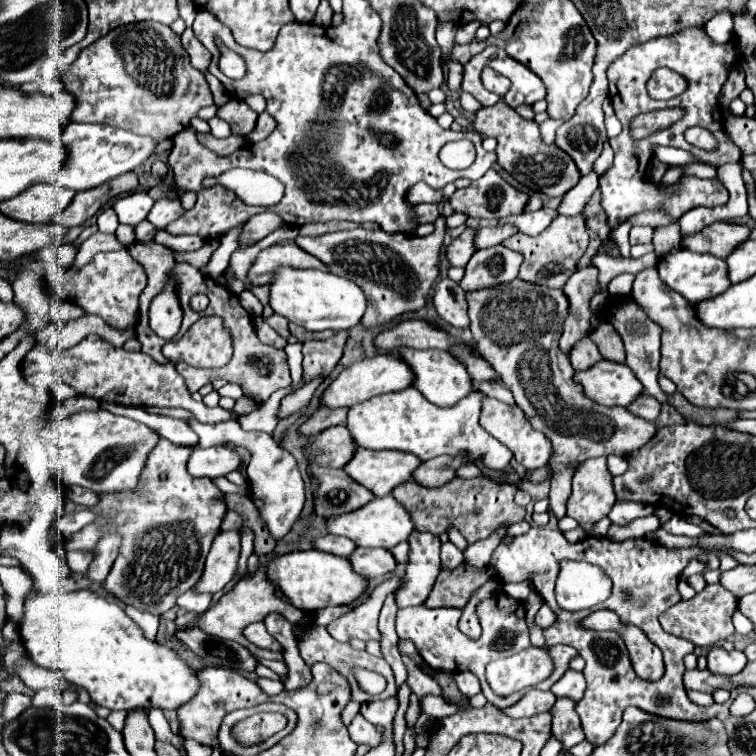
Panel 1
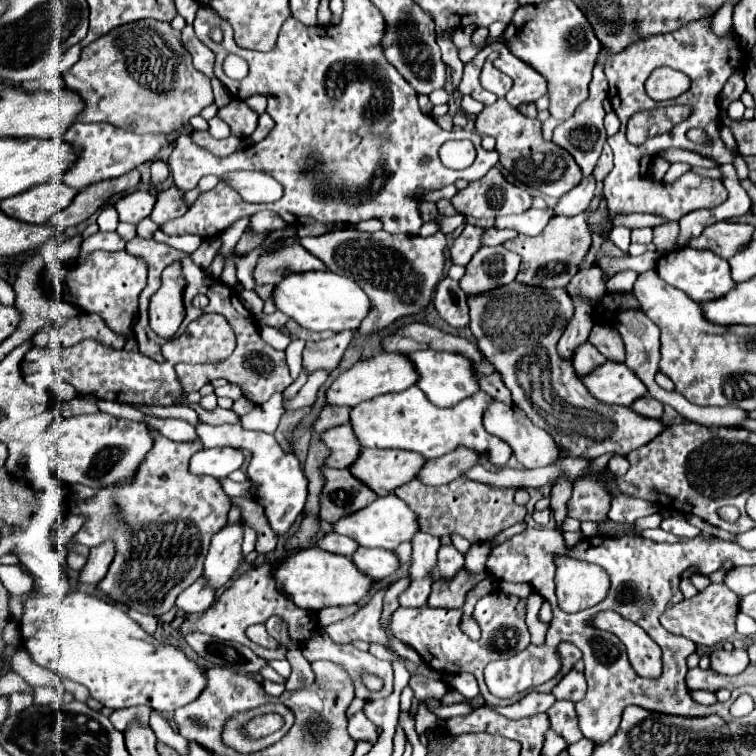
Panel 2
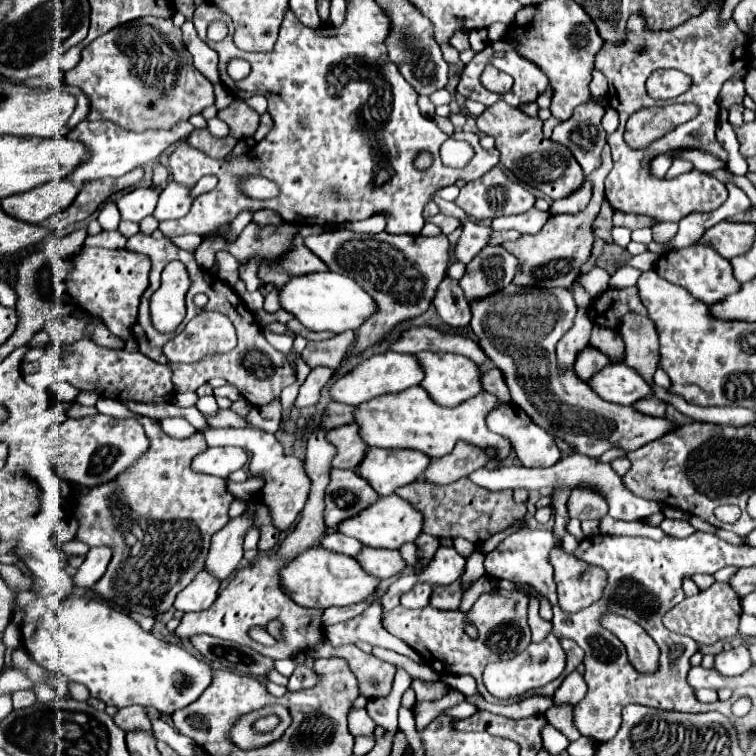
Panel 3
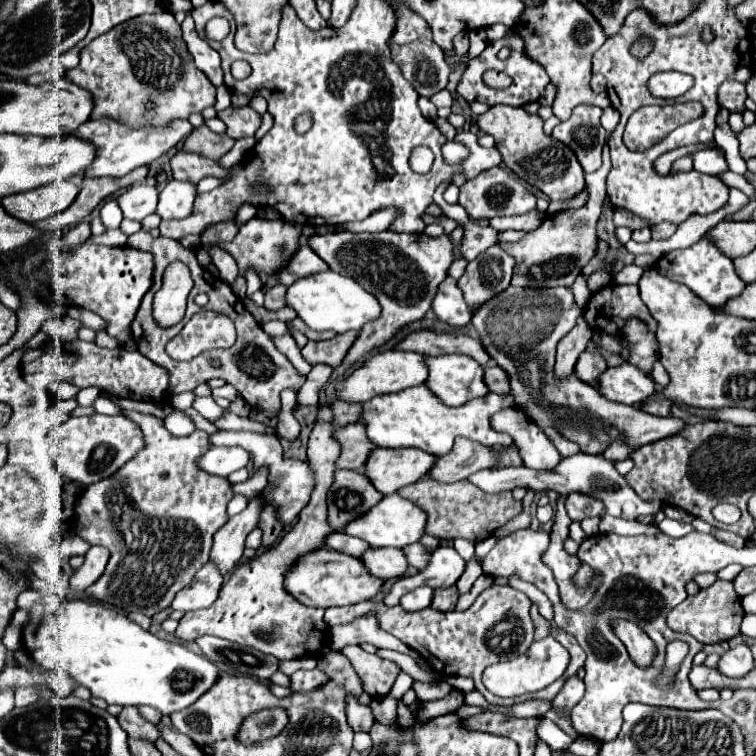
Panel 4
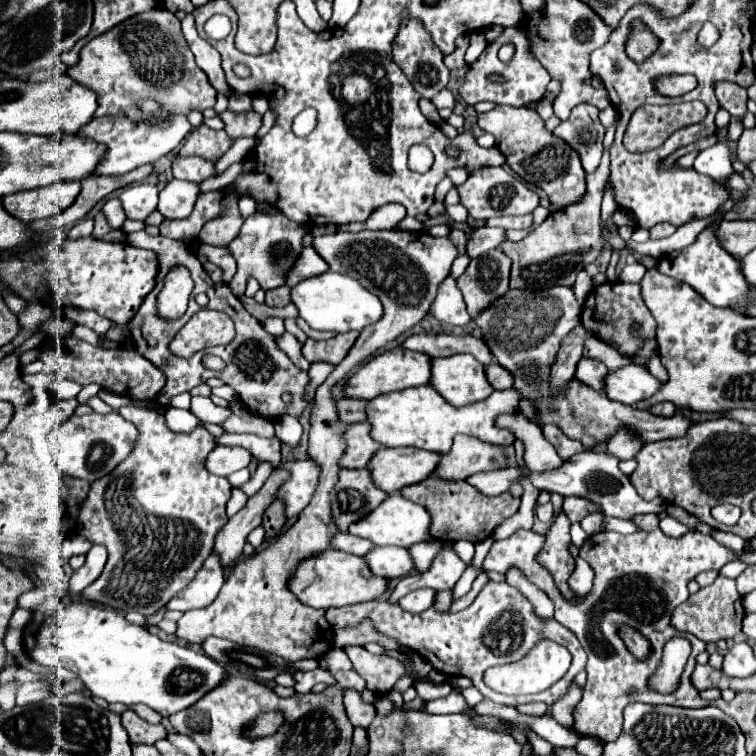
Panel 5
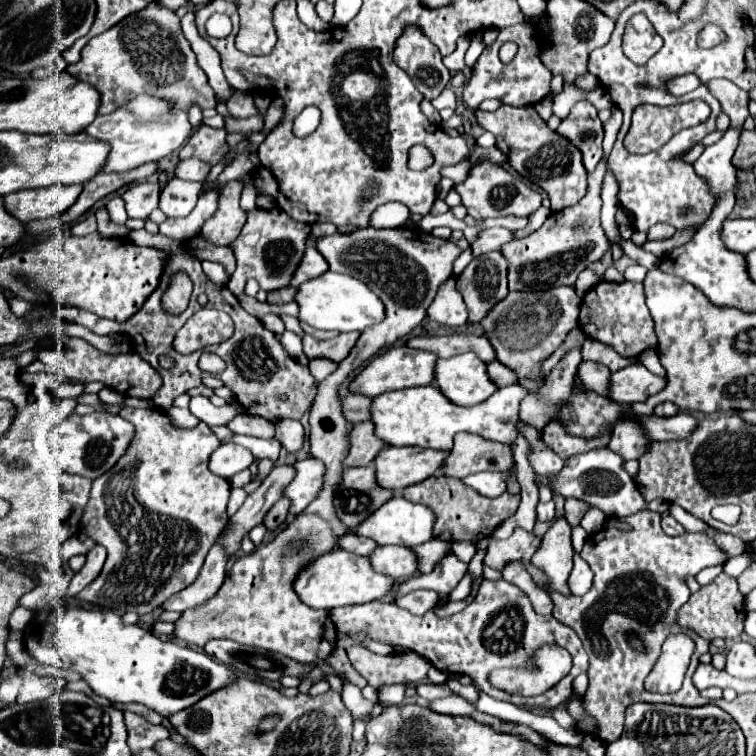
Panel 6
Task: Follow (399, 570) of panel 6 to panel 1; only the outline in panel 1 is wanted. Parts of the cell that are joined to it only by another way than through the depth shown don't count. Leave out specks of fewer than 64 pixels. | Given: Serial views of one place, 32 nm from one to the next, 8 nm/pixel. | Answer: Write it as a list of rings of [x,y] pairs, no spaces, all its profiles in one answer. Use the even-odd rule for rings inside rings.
[[[356,548],[348,560],[352,568],[364,578],[384,578],[396,566],[394,556],[384,548]]]

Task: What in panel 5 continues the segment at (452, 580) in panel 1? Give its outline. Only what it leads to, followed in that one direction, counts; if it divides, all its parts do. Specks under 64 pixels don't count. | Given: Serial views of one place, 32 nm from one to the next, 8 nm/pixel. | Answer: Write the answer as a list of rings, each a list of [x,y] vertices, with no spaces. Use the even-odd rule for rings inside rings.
[[[444,590],[444,592],[436,592],[436,602],[434,608],[440,612],[446,612],[452,606],[454,598],[452,598],[452,590]]]

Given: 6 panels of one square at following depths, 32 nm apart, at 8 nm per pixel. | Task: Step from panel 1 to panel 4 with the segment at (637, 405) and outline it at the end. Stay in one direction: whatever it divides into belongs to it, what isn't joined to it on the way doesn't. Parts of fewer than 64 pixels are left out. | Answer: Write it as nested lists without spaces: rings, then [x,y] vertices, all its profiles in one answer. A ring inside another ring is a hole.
[[[650,398],[640,408],[644,412],[652,414],[652,416],[670,416],[670,406],[672,406],[672,402],[668,402],[668,400],[654,400],[654,398]]]

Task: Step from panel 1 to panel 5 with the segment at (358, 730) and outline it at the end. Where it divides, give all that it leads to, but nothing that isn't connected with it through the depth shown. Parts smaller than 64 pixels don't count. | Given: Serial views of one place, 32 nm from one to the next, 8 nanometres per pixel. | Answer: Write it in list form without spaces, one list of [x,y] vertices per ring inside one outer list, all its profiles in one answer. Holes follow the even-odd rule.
[[[348,690],[346,692],[346,698],[344,698],[344,706],[346,706],[346,712],[348,712],[348,718],[352,722],[352,726],[362,726],[362,728],[368,728],[368,724],[374,720],[376,712],[374,712],[374,706],[372,704],[366,704],[362,702],[360,694],[354,692],[354,690]]]

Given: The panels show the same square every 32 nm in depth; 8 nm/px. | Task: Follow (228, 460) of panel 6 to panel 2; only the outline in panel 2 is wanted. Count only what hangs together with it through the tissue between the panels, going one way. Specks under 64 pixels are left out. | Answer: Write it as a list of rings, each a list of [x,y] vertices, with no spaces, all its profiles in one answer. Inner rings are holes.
[[[208,448],[198,450],[190,460],[190,472],[198,476],[226,478],[230,472],[238,470],[244,462],[244,456],[236,448]]]

